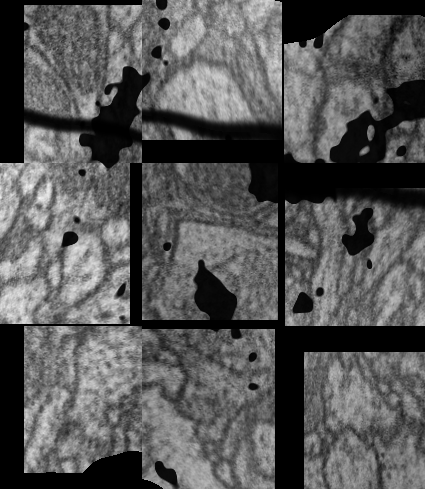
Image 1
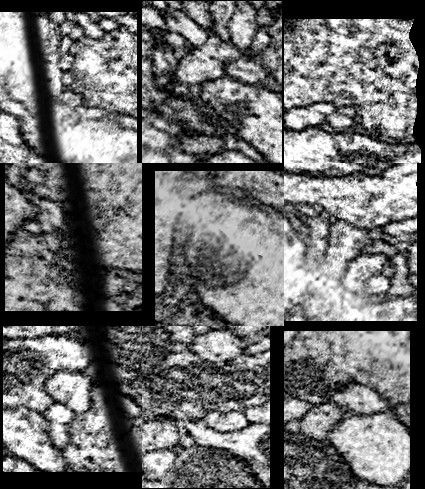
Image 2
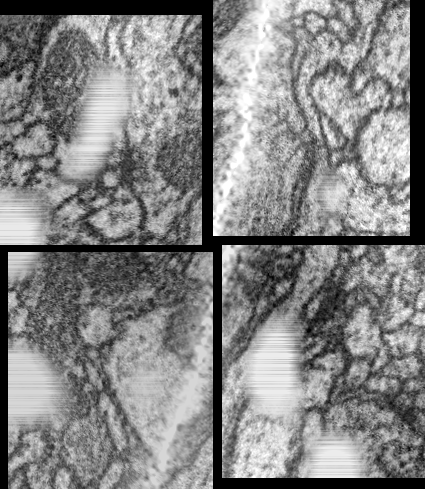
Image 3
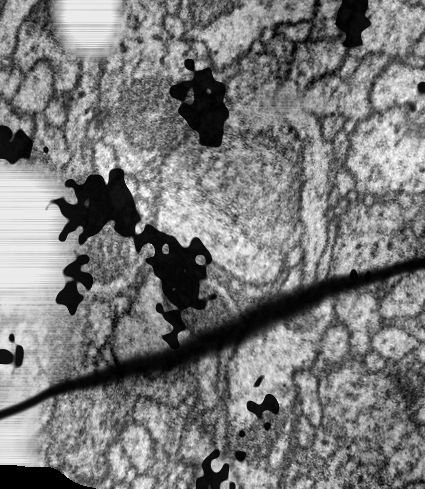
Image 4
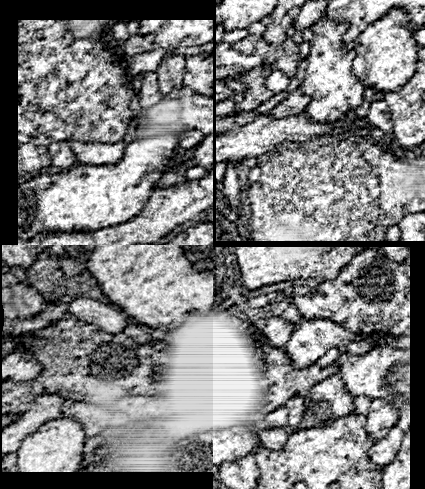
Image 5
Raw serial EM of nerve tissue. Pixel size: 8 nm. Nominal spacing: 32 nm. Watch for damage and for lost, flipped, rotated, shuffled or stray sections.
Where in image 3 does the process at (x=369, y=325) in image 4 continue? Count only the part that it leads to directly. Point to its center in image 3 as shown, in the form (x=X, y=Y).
(x=361, y=337)

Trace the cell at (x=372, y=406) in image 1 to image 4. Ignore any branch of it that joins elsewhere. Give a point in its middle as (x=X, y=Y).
(x=383, y=155)

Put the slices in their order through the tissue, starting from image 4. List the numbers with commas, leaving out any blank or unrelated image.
4, 2, 3, 5, 1

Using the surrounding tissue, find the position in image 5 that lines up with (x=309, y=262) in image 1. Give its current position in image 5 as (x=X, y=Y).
(x=239, y=165)

